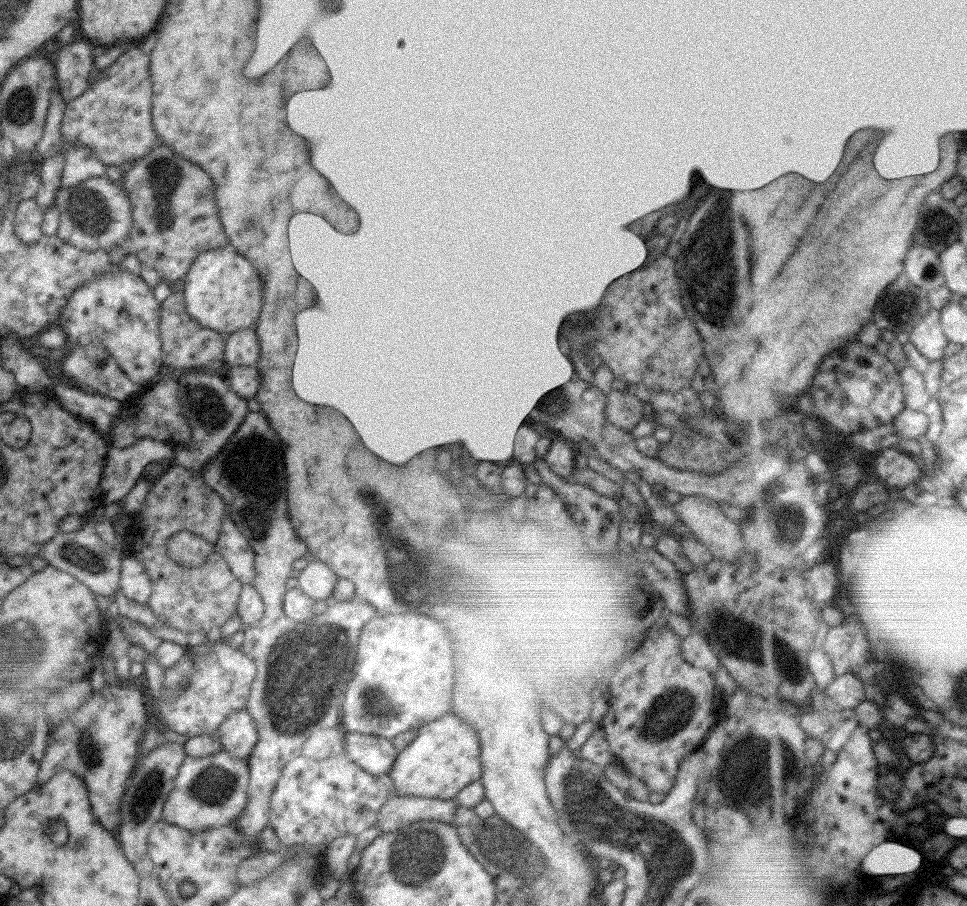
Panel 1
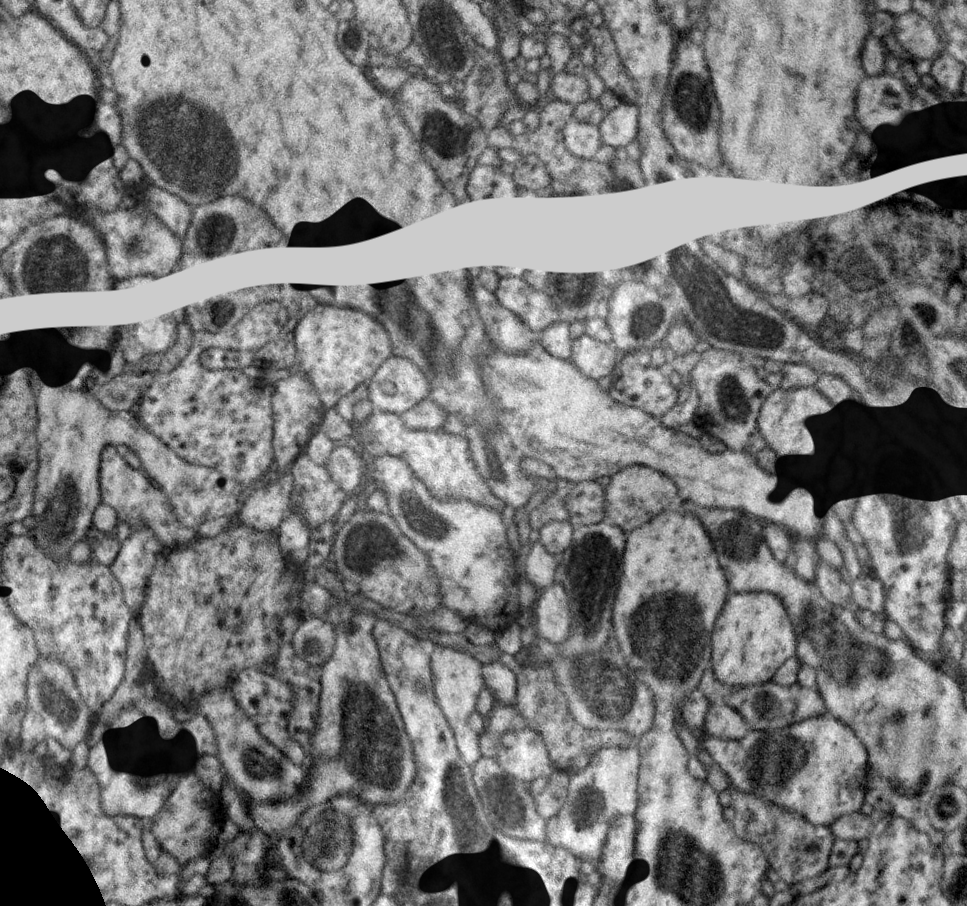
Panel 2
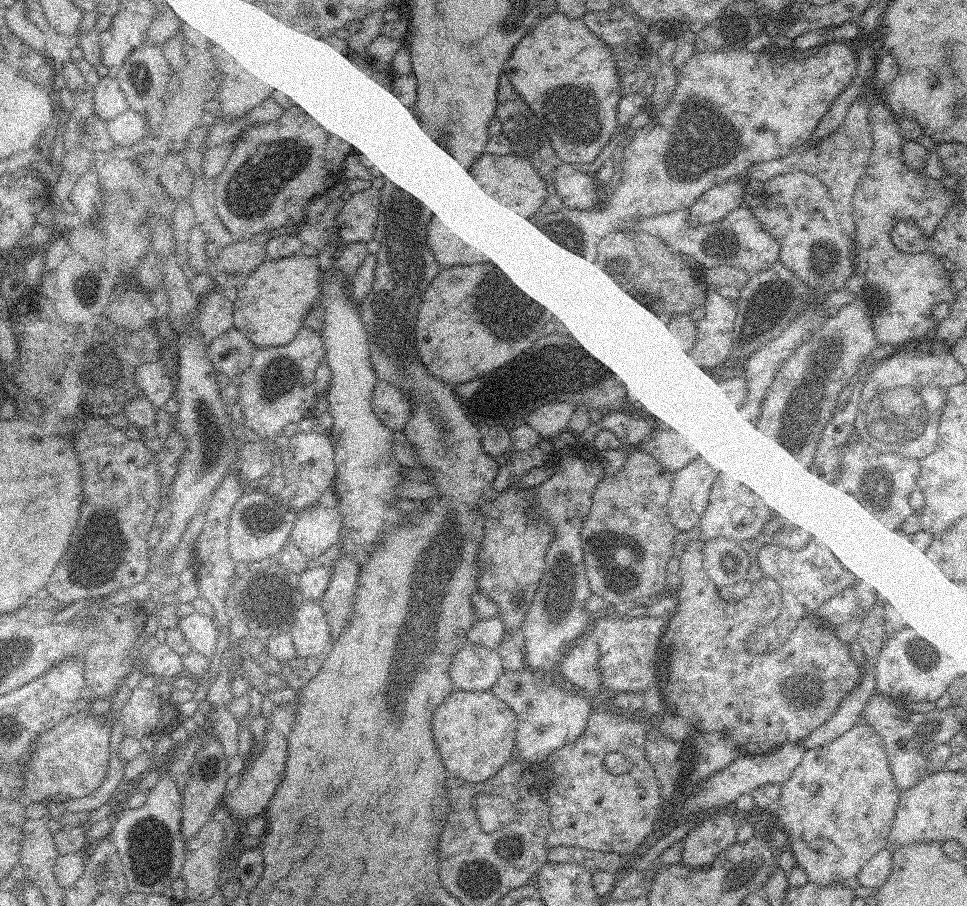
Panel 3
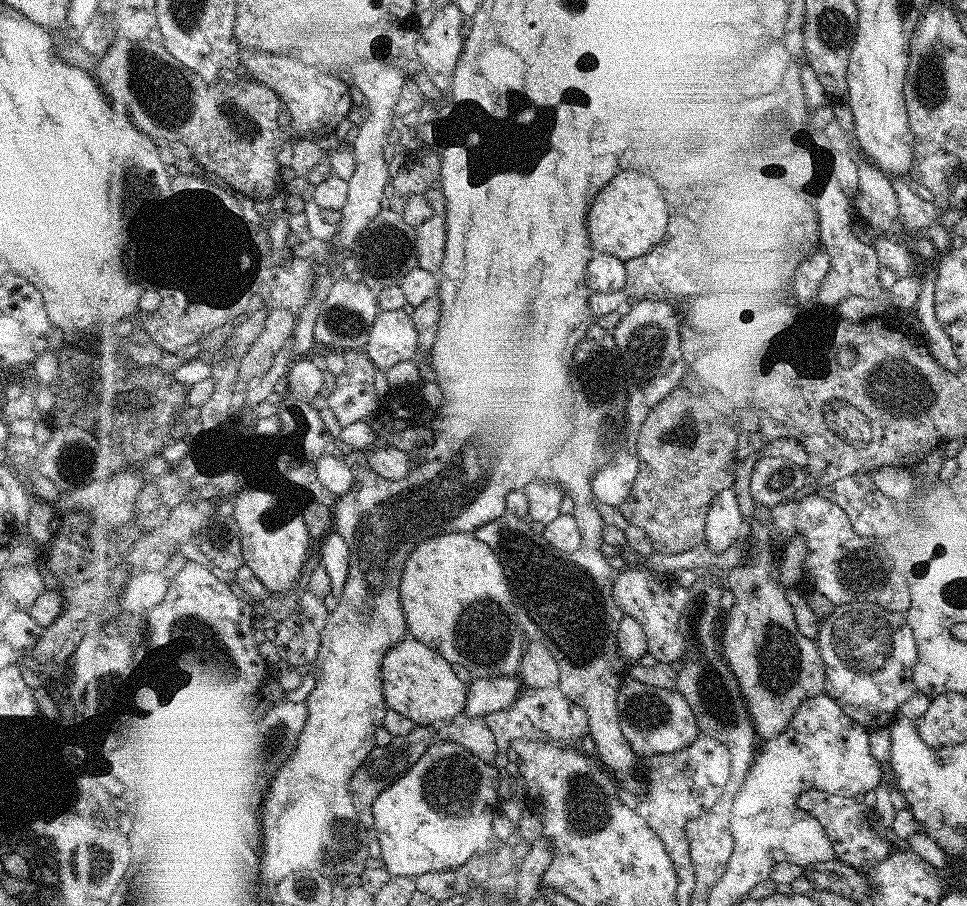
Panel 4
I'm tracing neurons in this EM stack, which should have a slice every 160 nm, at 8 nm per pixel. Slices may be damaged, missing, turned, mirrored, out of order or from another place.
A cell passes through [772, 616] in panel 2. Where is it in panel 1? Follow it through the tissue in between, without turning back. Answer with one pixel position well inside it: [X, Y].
[447, 757]

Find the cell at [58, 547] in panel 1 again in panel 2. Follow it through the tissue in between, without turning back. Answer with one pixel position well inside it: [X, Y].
[315, 640]

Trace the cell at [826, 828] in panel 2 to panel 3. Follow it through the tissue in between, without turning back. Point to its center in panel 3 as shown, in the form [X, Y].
[623, 34]

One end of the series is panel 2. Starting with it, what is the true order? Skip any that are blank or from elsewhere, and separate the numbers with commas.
2, 3, 4, 1

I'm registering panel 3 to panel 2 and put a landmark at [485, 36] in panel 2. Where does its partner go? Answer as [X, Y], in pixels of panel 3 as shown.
[172, 764]

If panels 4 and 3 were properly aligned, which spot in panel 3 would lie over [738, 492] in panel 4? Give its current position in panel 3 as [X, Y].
[696, 527]

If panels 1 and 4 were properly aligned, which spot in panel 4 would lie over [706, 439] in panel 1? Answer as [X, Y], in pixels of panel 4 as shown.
[154, 375]

